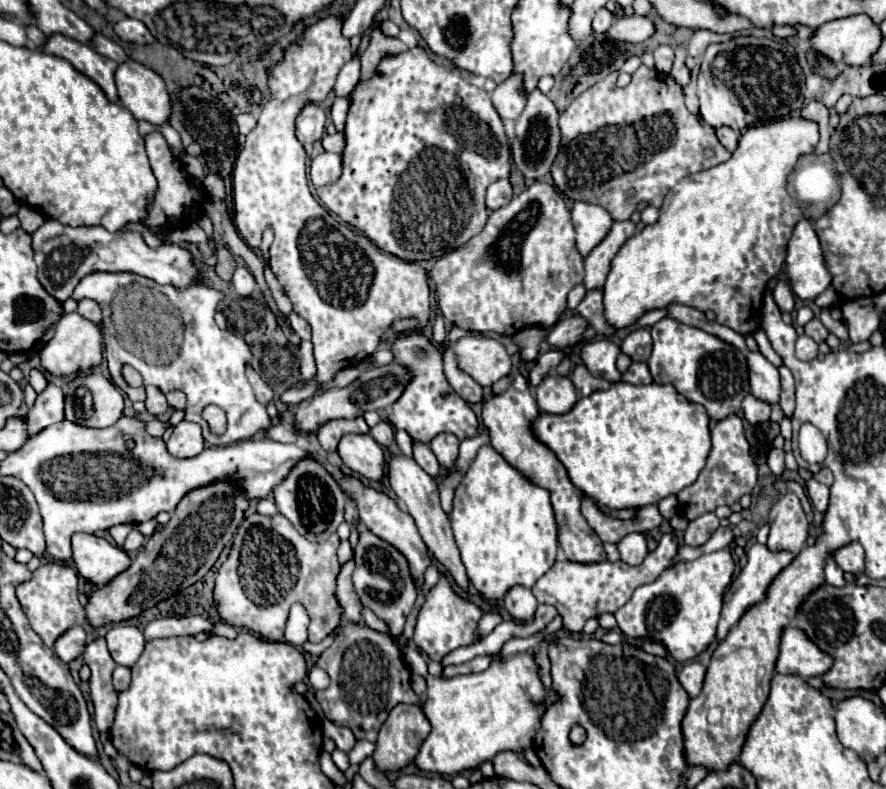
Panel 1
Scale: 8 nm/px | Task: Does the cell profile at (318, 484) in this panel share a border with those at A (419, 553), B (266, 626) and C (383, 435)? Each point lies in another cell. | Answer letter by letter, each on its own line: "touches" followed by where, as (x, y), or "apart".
A: touches (339, 484)
B: touches (300, 533)
C: apart

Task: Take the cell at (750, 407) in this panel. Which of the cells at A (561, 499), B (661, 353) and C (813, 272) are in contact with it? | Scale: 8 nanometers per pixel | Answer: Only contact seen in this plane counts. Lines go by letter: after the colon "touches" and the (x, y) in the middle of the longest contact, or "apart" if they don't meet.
A: apart
B: touches (741, 403)
C: apart

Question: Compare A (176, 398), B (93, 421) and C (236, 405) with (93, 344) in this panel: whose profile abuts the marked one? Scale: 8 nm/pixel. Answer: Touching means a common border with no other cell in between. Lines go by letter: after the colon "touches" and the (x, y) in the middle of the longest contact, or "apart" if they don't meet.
A: apart
B: touches (86, 371)
C: touches (102, 340)

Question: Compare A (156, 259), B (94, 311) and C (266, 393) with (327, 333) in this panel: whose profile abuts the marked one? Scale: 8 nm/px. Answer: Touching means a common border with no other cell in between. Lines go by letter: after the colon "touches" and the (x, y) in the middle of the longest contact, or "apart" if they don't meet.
A: apart
B: apart
C: apart

